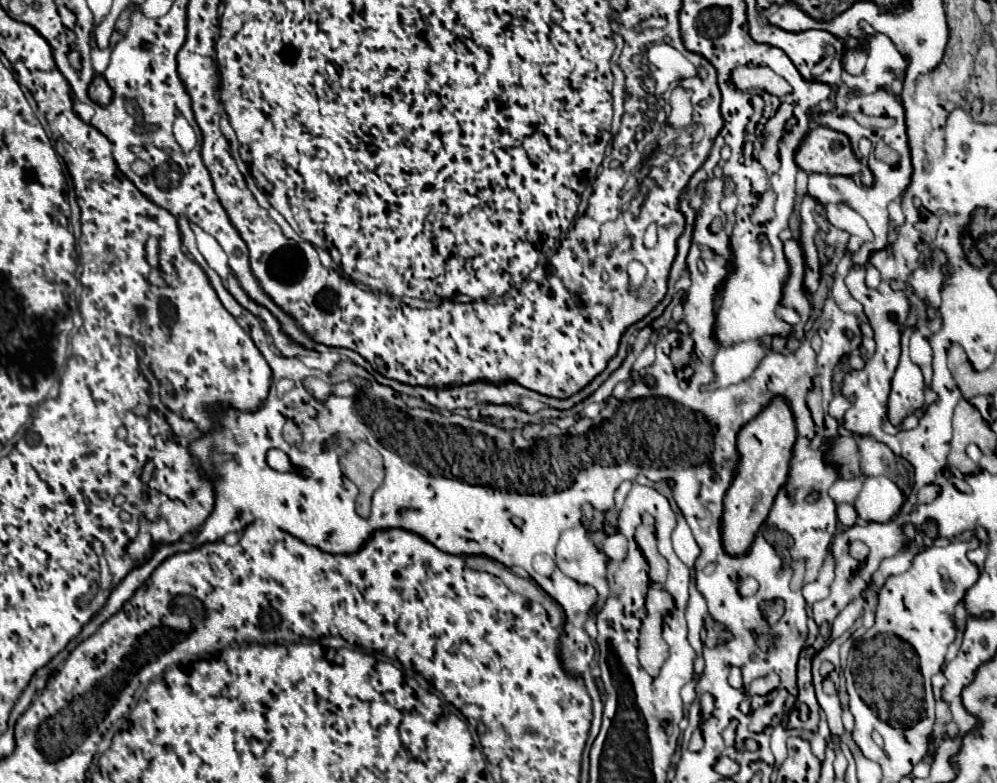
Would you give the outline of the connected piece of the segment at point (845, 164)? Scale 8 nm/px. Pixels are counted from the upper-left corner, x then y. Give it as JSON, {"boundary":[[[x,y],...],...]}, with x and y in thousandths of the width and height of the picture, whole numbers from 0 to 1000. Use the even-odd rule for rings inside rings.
{"boundary":[[[830,162],[812,165],[796,198],[796,206],[808,221],[855,223],[855,226],[859,226],[859,221],[865,221],[867,236],[877,234],[873,216],[857,201],[851,175]]]}

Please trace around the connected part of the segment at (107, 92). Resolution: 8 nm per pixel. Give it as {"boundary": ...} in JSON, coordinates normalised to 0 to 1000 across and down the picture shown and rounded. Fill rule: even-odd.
{"boundary":[[[96,96],[92,101],[92,106],[90,106],[90,126],[94,132],[98,132],[98,134],[108,134],[112,129],[112,121],[114,121],[114,116],[106,106],[106,101],[100,98],[100,96]]]}

